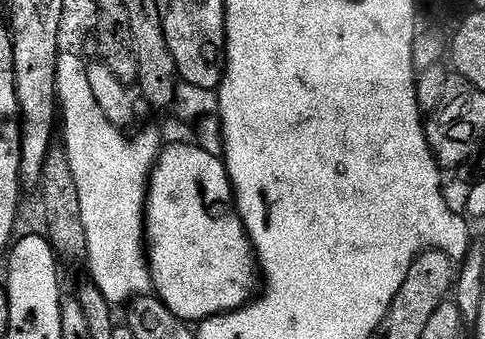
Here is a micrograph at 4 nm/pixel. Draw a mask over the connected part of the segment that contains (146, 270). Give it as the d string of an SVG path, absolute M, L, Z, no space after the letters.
M59 54L58 57L58 72L56 73L56 85L58 86L58 102L60 104L60 143L64 148L68 157L68 165L72 171L72 177L76 183L76 193L80 197L80 217L84 217L84 237L86 238L86 258L85 262L90 263L90 275L93 286L100 289L100 293L111 305L129 304L131 299L137 299L139 296L144 296L151 290L152 284L150 281L150 264L146 258L146 188L150 178L150 172L154 170L155 163L158 162L159 152L164 147L164 140L156 131L142 131L134 140L129 143L125 139L123 132L111 125L108 117L104 117L104 113L100 113L100 105L96 105L96 97L92 97L92 89L88 86L88 73L86 72L87 64L82 55L65 55Z

